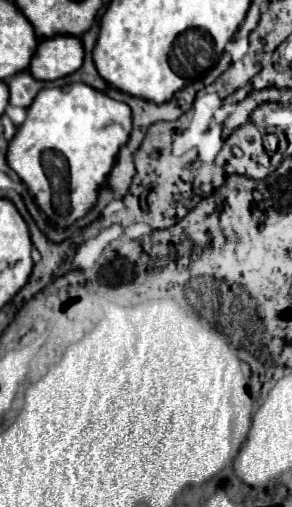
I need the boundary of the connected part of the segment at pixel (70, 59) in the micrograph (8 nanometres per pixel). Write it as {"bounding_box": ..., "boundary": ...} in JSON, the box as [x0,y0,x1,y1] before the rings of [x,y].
{"bounding_box":[28,35,84,81],"boundary":[[[58,35],[52,39],[40,41],[28,73],[38,81],[54,81],[66,77],[80,69],[84,59],[84,49],[78,37]]]}

